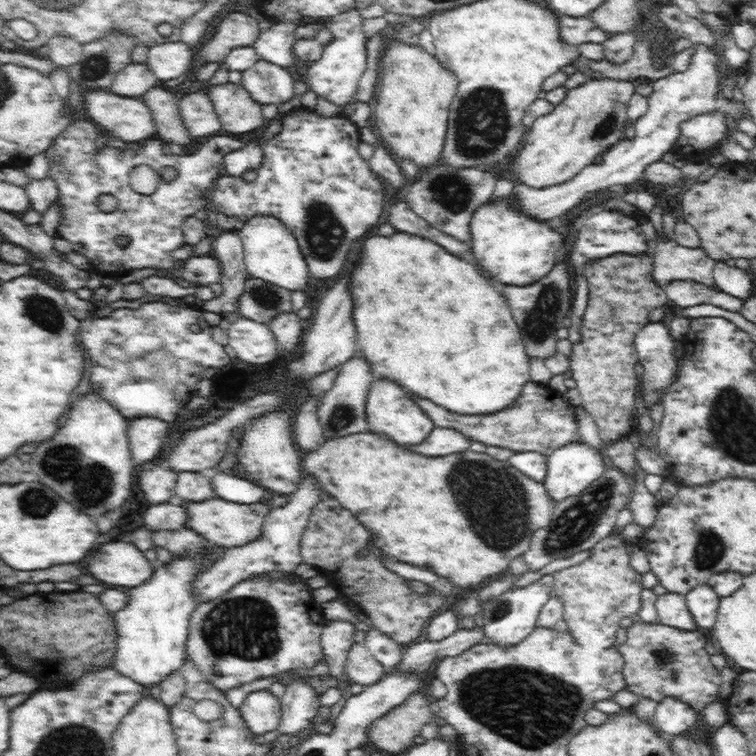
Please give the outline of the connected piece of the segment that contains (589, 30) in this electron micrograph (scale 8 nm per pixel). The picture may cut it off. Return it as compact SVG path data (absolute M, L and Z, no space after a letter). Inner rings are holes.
M562 16L558 18L560 25L560 36L574 45L580 42L602 43L610 37L608 31L596 27L593 19L590 17L574 18Z

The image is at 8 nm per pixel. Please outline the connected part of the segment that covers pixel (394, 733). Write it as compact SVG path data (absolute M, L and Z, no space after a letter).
M416 691L408 695L404 704L394 706L386 714L379 716L366 731L376 748L396 754L406 750L406 744L412 744L412 738L419 736L424 724L439 719L430 709L426 692Z

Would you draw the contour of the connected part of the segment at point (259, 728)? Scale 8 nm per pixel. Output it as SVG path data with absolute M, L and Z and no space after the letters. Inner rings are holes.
M260 689L247 694L240 704L244 722L252 734L264 734L279 728L281 721L281 700L269 689Z

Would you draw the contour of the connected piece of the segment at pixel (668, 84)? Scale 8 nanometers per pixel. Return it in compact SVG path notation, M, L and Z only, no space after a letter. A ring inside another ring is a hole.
M695 43L694 53L689 59L688 69L685 72L674 73L667 79L660 79L653 82L654 91L648 95L648 110L646 114L639 116L633 122L635 126L635 137L632 140L618 141L612 148L605 152L602 164L589 164L582 171L577 172L570 180L560 184L550 184L536 188L526 184L516 184L511 193L518 199L520 207L539 220L554 220L556 216L563 216L570 207L580 204L582 198L590 192L604 190L609 186L637 185L642 179L645 168L653 162L660 161L666 152L670 151L680 138L680 124L698 113L711 110L722 111L729 116L731 121L740 118L740 108L747 108L743 103L736 101L721 100L719 97L722 88L723 62L718 47L710 47L706 43ZM735 113L737 113L735 115Z

